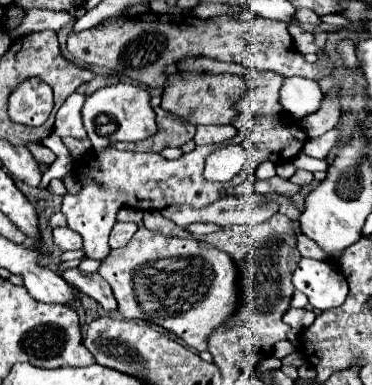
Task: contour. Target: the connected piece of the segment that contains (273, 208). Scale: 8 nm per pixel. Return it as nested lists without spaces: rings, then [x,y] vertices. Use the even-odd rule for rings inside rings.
[[[225,195],[215,203],[195,209],[195,207],[167,207],[163,209],[163,217],[177,225],[191,225],[191,223],[215,223],[221,227],[227,225],[255,225],[265,223],[279,211],[279,203],[267,199],[265,195]]]

